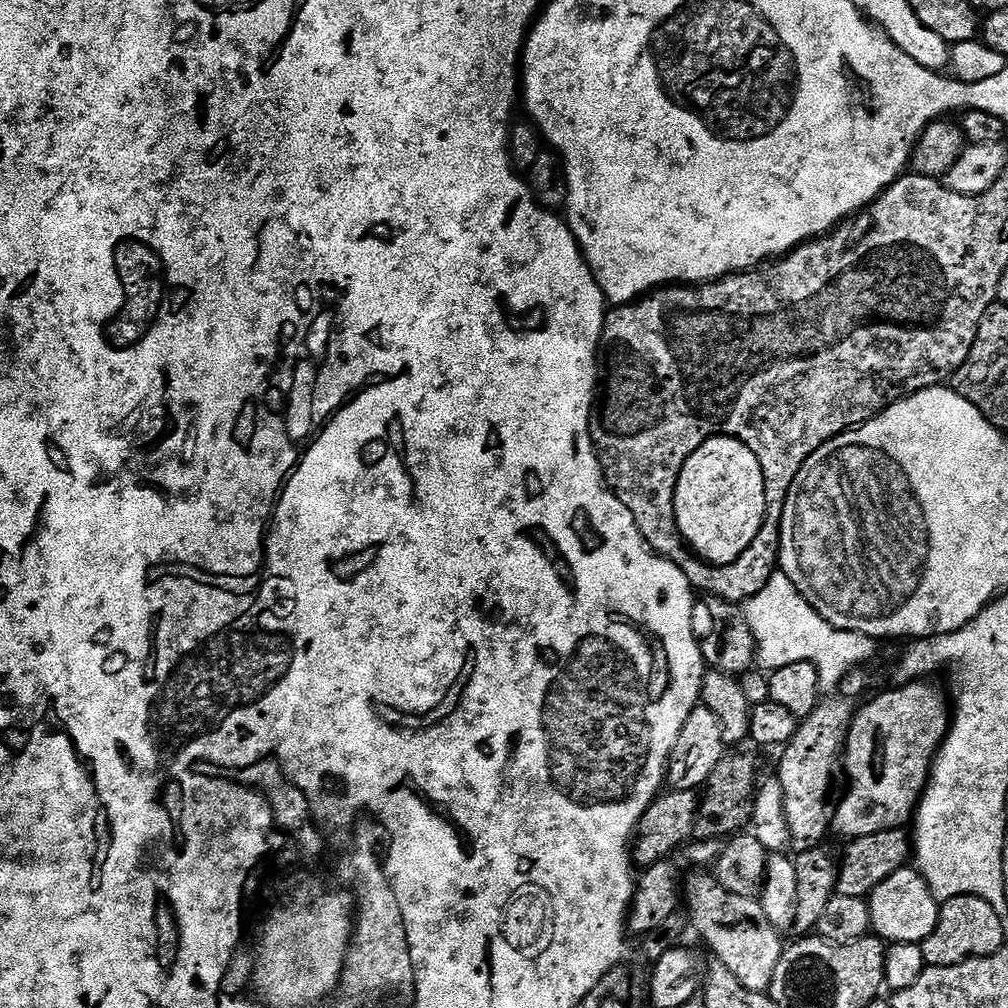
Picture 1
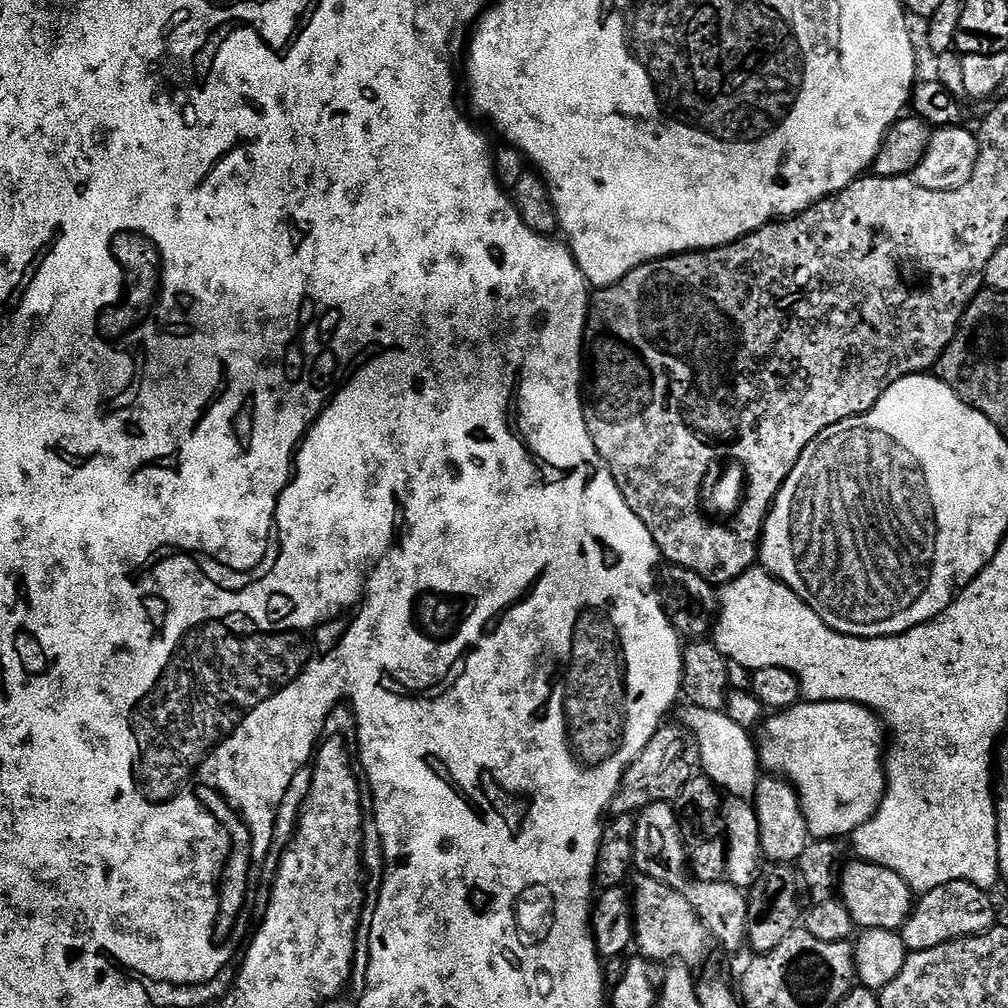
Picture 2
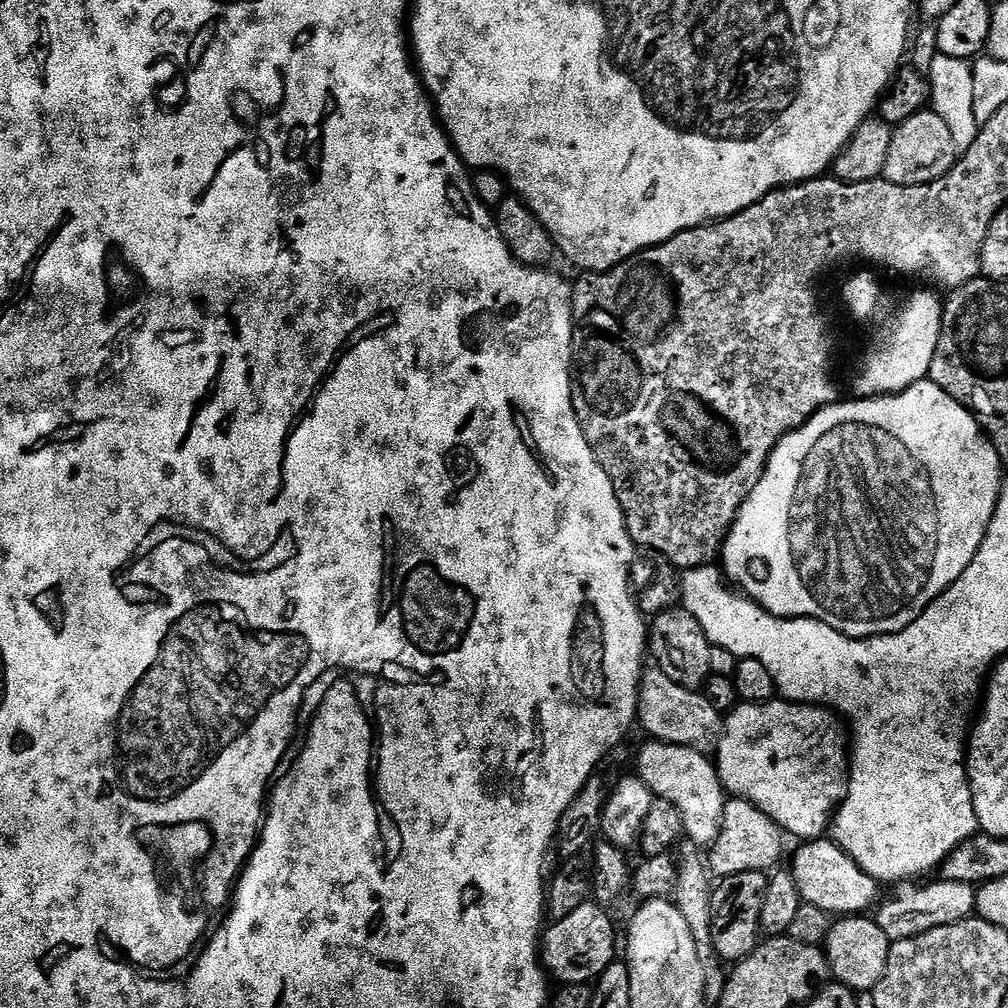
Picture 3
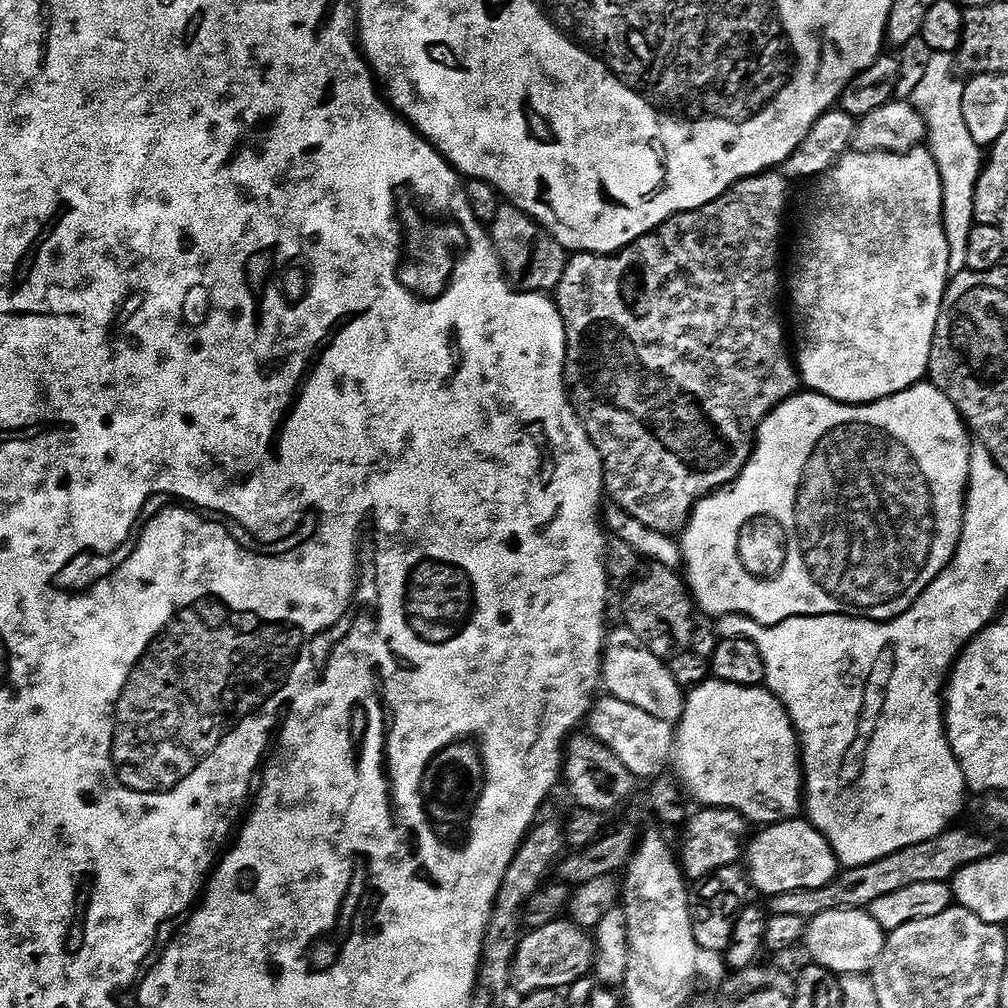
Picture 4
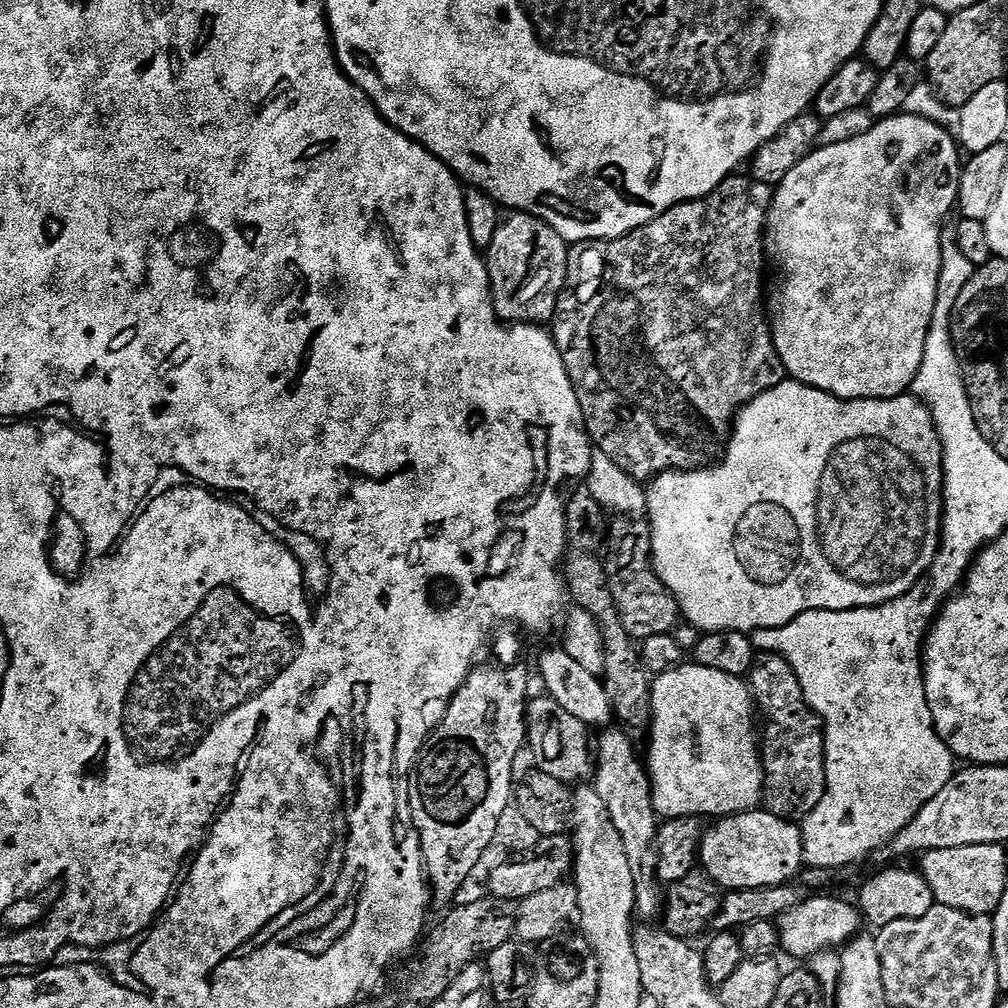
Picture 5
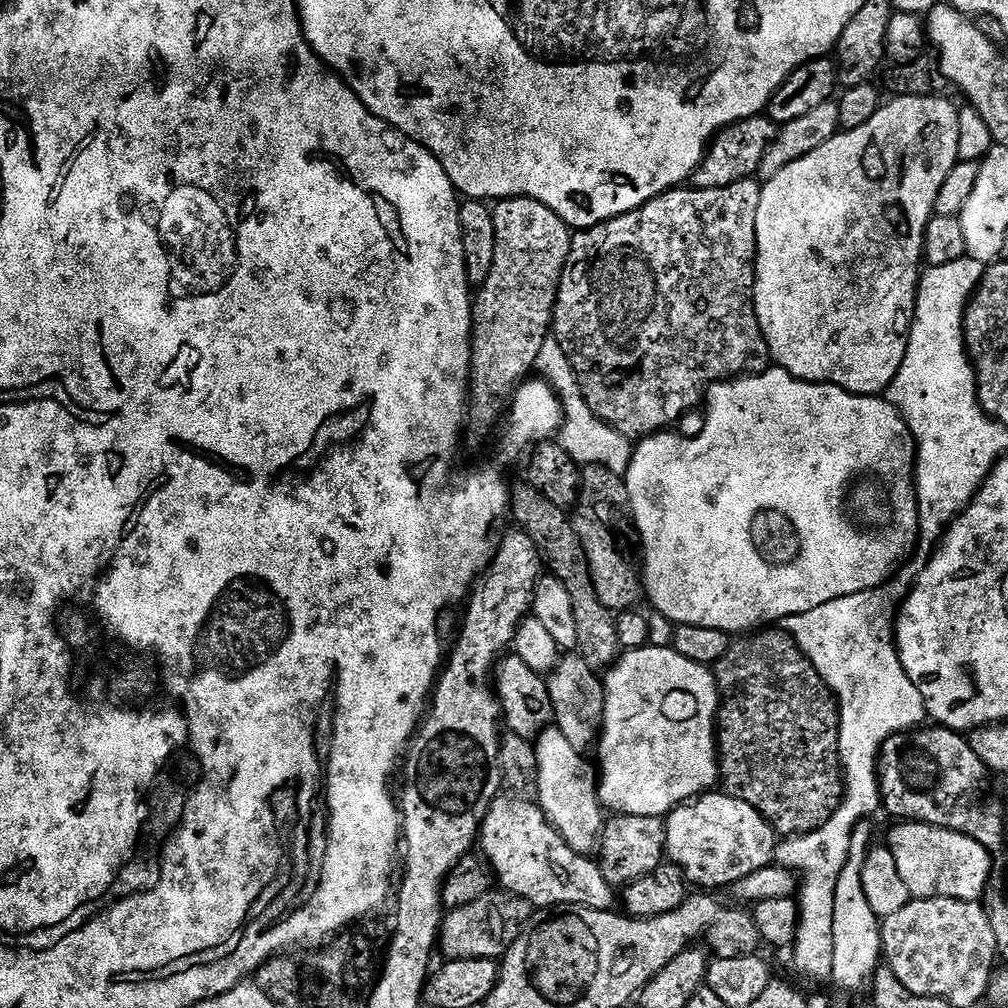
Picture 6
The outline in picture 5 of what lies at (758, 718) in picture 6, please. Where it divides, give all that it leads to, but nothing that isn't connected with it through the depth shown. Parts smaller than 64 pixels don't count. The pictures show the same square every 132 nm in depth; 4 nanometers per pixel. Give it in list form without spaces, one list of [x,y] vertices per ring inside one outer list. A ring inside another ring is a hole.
[[[779,654],[757,659],[752,665],[750,687],[755,707],[765,720],[762,724],[763,807],[784,820],[803,821],[822,802],[826,790],[824,721],[812,711],[794,670]]]

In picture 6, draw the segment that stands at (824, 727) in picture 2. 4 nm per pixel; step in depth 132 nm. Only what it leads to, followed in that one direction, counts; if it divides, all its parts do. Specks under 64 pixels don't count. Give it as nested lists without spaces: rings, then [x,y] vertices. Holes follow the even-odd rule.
[[[673,647],[629,648],[603,673],[604,714],[598,731],[598,749],[600,748],[600,768],[598,764],[598,788],[600,803],[609,813],[622,816],[659,816],[667,817],[679,804],[687,804],[696,799],[705,790],[717,787],[720,774],[720,762],[716,746],[716,715],[720,712],[720,691],[716,685],[713,669],[706,664],[690,662],[690,658],[682,658]]]

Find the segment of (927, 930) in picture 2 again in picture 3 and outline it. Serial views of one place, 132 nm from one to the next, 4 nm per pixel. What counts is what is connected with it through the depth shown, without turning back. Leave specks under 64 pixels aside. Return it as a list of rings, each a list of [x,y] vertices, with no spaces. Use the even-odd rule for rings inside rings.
[[[937,878],[925,888],[916,888],[905,896],[896,896],[884,905],[881,903],[875,909],[874,919],[892,942],[914,938],[918,934],[926,934],[926,930],[969,919],[976,912],[976,894],[977,889],[971,884]]]

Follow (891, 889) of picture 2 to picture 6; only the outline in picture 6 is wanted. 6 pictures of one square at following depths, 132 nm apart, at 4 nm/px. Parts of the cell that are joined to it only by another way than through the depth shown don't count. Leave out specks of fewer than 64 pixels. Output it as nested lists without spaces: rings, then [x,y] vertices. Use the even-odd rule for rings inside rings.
[[[708,790],[687,804],[679,804],[673,812],[668,813],[664,829],[667,859],[675,864],[689,881],[697,880],[704,890],[724,887],[727,889],[746,878],[746,874],[754,874],[754,870],[769,867],[776,859],[778,837],[769,826],[768,819],[758,814],[758,810],[750,806],[750,802],[742,802],[723,790]]]

